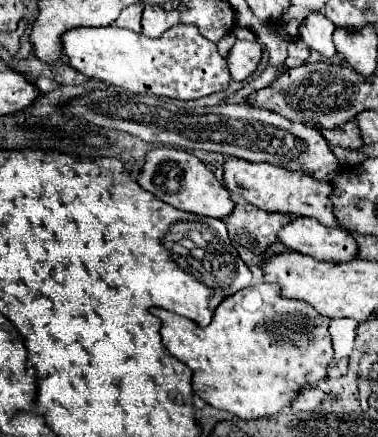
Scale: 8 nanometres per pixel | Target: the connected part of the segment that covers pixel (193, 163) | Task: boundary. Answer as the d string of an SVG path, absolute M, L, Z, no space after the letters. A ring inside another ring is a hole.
M157 148L147 154L147 162L143 166L143 172L137 180L141 188L149 190L159 200L175 206L177 210L193 212L199 216L211 216L211 218L227 218L235 204L229 198L229 190L221 186L213 172L193 154L183 152L179 148Z

